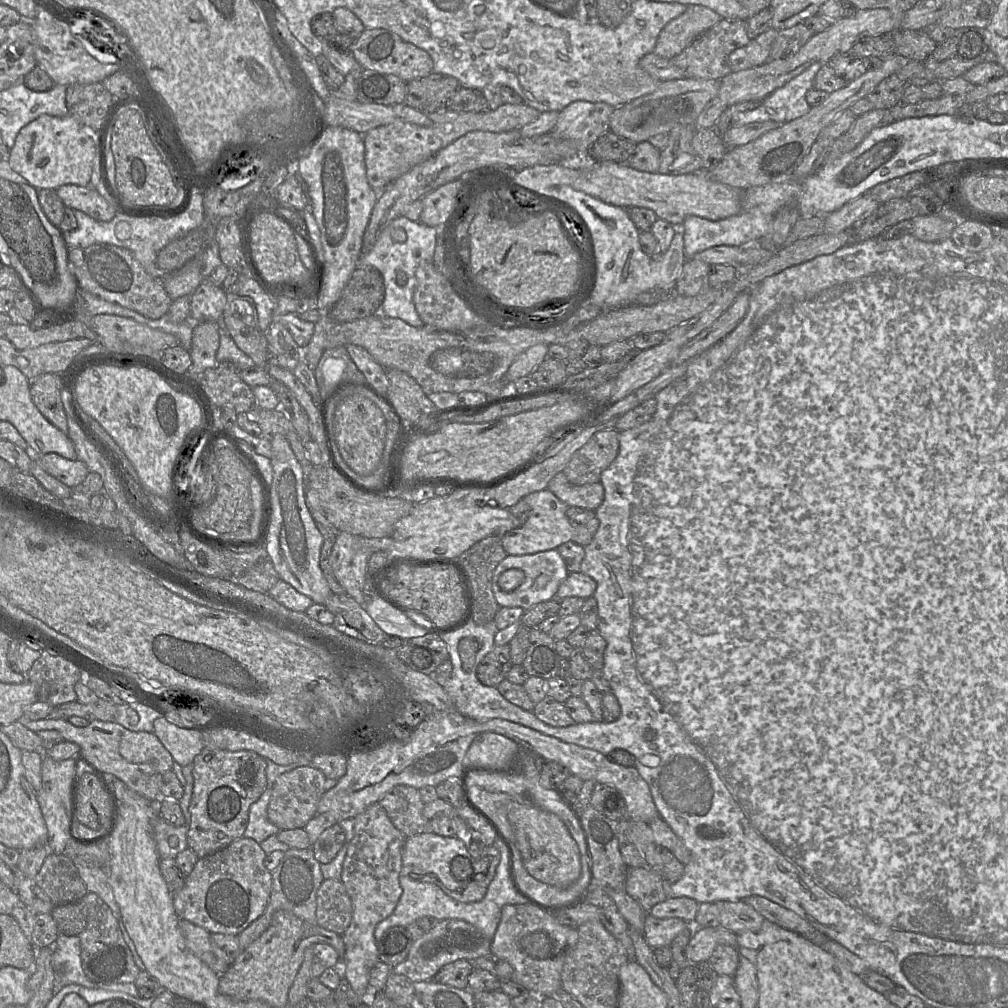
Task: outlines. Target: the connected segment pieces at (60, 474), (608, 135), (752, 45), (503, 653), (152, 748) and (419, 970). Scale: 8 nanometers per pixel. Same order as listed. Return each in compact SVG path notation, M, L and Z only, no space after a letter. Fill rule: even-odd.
M48 453L34 458L47 473L70 488L79 487L89 473L82 461L66 459L57 453Z
M608 131L592 144L589 148L589 154L596 162L611 161L627 164L635 153L636 145L634 142Z
M769 27L751 39L746 46L734 50L728 57L731 72L753 68L765 63L769 58L772 42L777 37L778 32Z
M508 644L495 646L477 668L477 678L485 686L497 687L513 667Z
M41 719L19 721L27 729L58 731L63 740L76 743L80 747L80 758L86 760L99 773L109 773L122 780L126 786L152 802L161 800L163 775L173 769L174 760L154 732L136 732L116 722L93 720L86 727L76 727L64 719Z
M439 920L429 932L414 940L406 960L395 966L393 972L408 977L413 983L433 980L438 971L446 964L459 959L474 960L482 956L490 956L490 945L491 941L466 921Z

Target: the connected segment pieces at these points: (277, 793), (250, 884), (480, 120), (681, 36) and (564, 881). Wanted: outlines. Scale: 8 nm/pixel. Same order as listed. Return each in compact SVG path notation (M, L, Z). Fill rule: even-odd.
M299 766L279 775L272 787L267 808L269 821L280 830L304 828L317 814L318 804L326 792L325 781L323 772L313 766Z
M241 837L228 846L199 858L194 869L186 876L181 890L173 895L173 905L179 919L187 920L211 934L239 935L266 910L272 891L272 872L265 867L266 853L252 838Z
M503 104L495 110L484 113L456 112L444 108L427 114L430 126L420 126L410 122L394 122L378 126L363 135L365 146L366 177L372 189L378 193L391 182L407 173L414 166L434 156L458 138L473 131L502 133L520 130L535 121L540 112L526 104Z
M688 5L683 14L671 20L661 30L653 53L664 58L673 58L721 19L710 8Z
M513 802L508 819L514 829L515 845L520 852L523 865L532 877L563 889L580 877L582 867L578 845L558 816L532 803Z

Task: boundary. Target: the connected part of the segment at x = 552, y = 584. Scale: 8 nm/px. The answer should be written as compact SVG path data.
M548 550L529 555L507 555L496 567L492 590L500 607L529 608L556 598L560 584L569 572L558 550Z

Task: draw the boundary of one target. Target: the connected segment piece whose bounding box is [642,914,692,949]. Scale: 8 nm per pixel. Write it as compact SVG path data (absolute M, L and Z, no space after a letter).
M646 915L643 937L652 949L662 946L670 946L673 939L692 925L679 918L656 918Z

